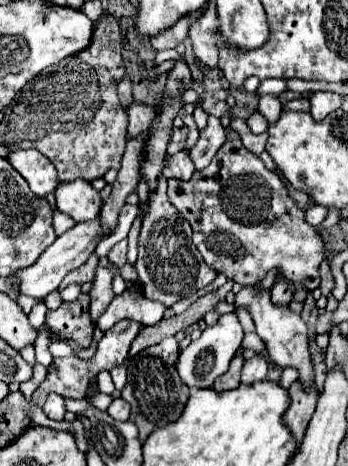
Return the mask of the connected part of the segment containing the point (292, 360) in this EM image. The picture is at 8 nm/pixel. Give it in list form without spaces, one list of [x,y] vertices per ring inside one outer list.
[[[253,286],[241,288],[241,292],[235,296],[235,306],[245,306],[251,312],[253,322],[257,326],[257,334],[265,342],[269,360],[275,366],[283,368],[283,370],[285,368],[295,368],[299,372],[297,382],[303,384],[303,388],[313,388],[313,384],[315,384],[315,370],[313,370],[313,358],[311,358],[311,352],[309,352],[307,326],[301,320],[301,316],[293,314],[287,306],[271,304],[269,292],[261,290],[261,288],[253,288]]]

